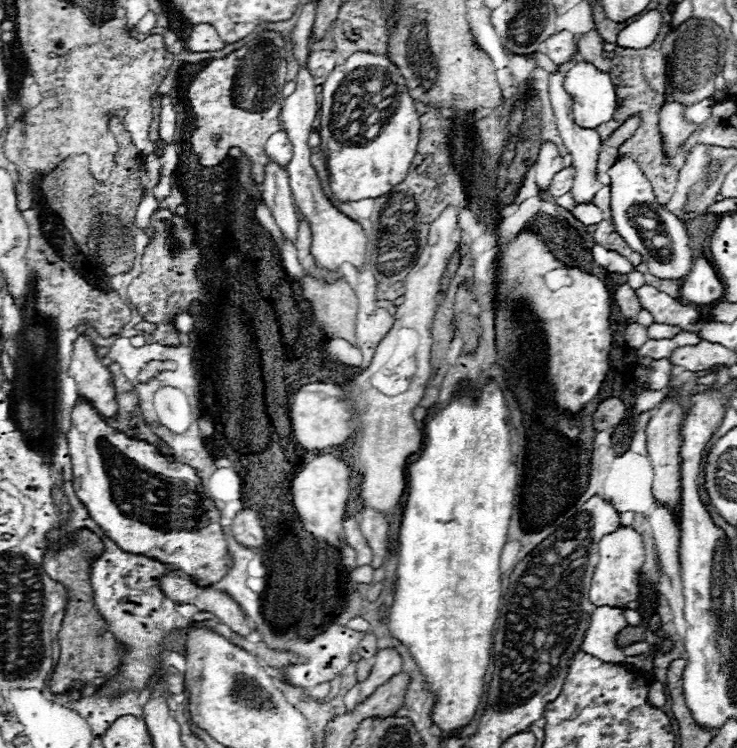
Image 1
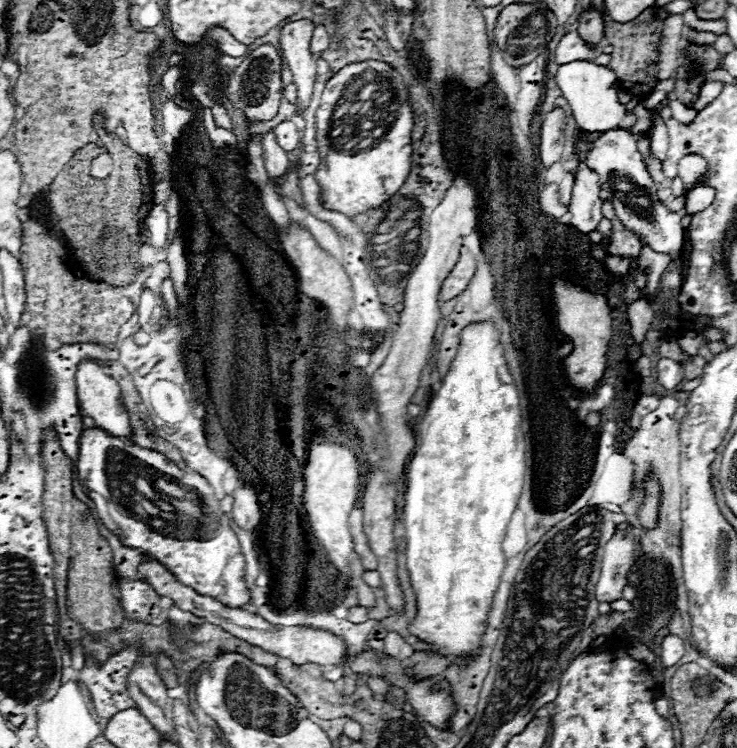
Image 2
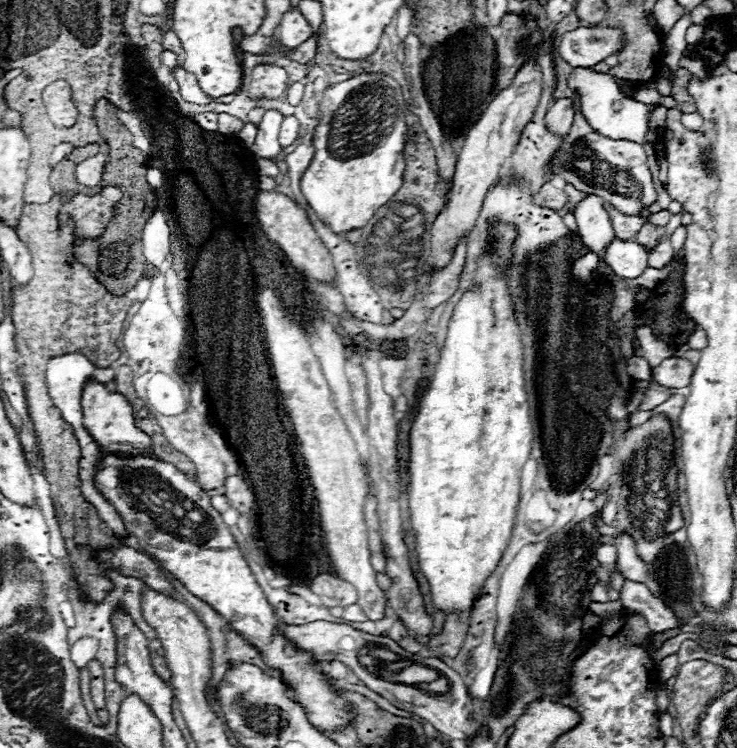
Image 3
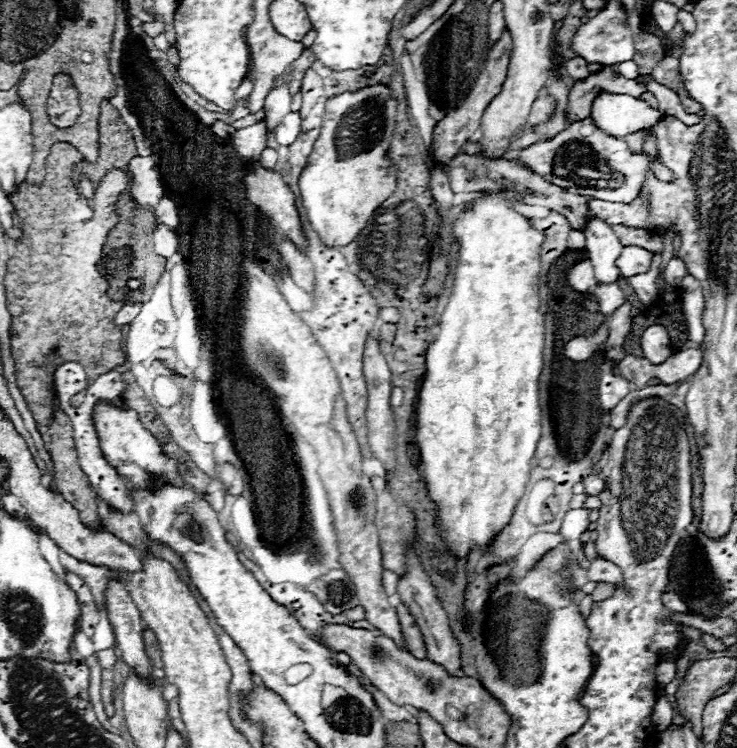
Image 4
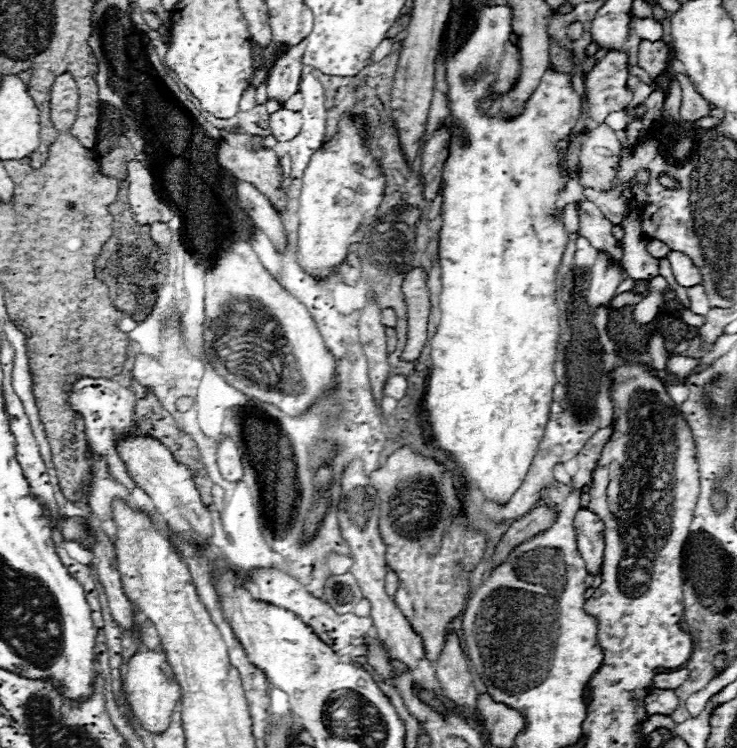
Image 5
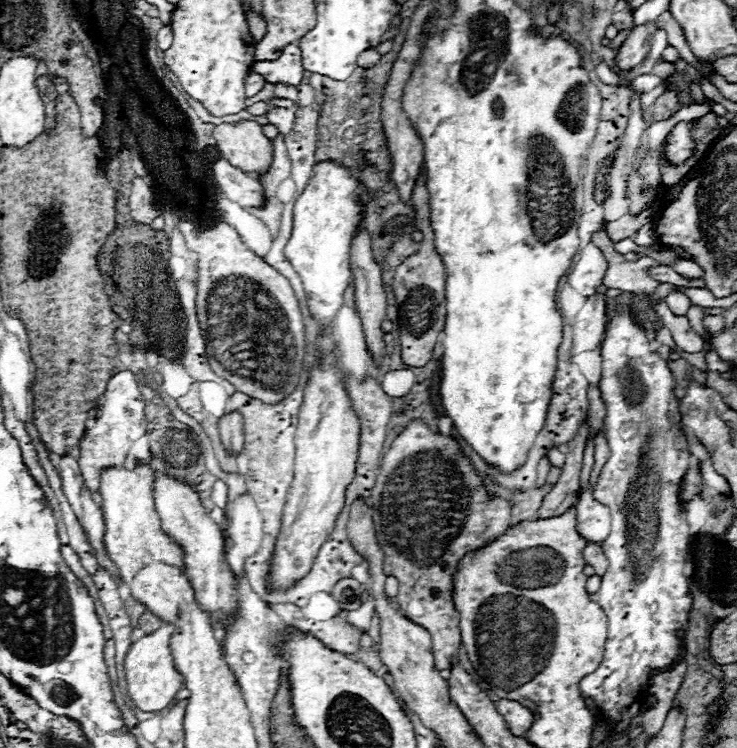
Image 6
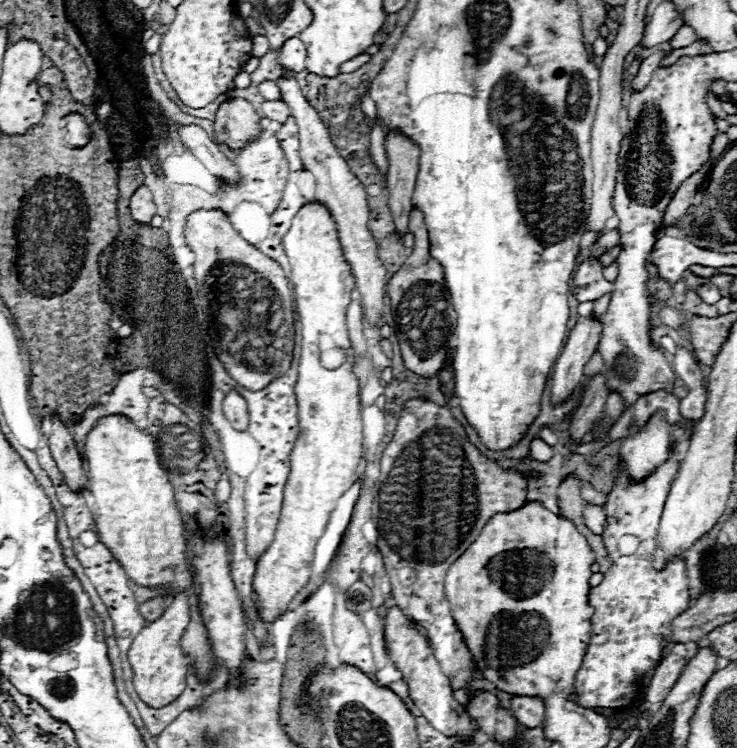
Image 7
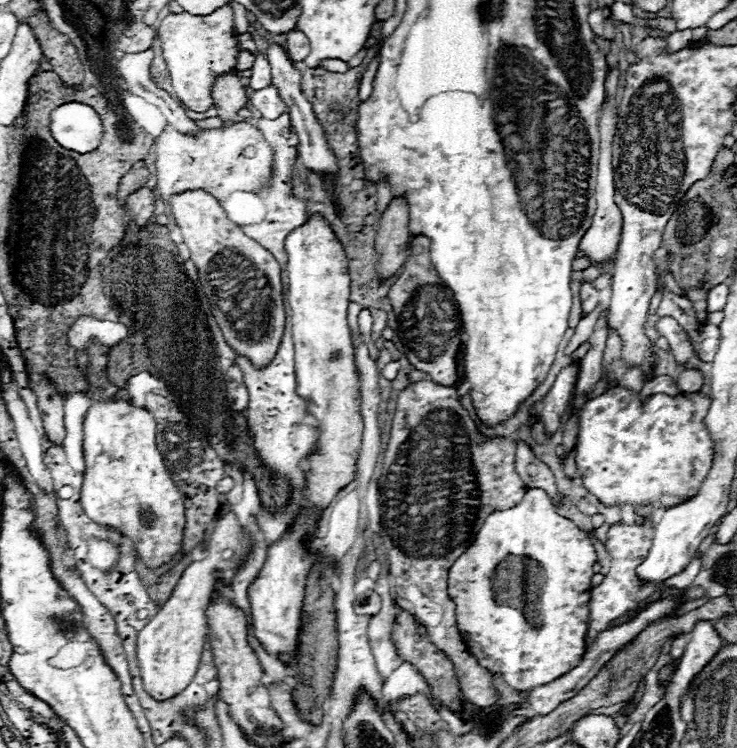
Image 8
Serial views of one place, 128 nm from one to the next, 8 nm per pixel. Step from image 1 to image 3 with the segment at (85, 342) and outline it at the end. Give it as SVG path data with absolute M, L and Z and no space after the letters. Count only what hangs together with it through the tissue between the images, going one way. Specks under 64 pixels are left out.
M88 380L84 386L84 394L82 394L82 410L84 410L86 430L90 430L90 434L94 436L94 440L98 442L98 446L104 452L122 454L122 456L138 456L138 454L154 456L150 436L144 434L136 426L132 406L128 404L128 400L122 394L110 392L104 384L98 384L96 380Z

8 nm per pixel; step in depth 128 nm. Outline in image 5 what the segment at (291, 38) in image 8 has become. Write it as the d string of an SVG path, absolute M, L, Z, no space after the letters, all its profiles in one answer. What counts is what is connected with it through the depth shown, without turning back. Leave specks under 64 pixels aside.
M304 42L292 46L286 54L282 54L268 78L268 98L278 98L286 102L292 94L298 92L300 88L300 78L302 78L302 52L304 52Z

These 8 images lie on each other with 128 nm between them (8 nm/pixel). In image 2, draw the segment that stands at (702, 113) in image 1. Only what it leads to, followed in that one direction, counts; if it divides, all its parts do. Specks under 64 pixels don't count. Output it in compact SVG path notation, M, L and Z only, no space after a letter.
M670 100L668 106L670 106L670 110L674 110L674 118L678 122L682 122L682 124L690 124L696 118L696 114L698 114L694 108L688 108L688 106L684 106L678 100Z

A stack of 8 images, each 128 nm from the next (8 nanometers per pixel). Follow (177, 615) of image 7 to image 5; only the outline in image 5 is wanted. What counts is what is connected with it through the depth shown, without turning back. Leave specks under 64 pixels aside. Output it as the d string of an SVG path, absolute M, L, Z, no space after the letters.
M158 646L156 650L138 650L126 664L122 682L124 682L128 706L132 708L134 716L140 722L142 720L150 722L150 724L144 724L150 732L164 732L170 724L170 714L176 702L180 700L180 686L172 674L172 668L166 662L166 654L162 646Z

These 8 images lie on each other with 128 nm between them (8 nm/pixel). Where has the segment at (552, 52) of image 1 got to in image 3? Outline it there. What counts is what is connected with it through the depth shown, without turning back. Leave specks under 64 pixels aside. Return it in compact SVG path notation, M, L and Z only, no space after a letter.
M578 26L562 36L558 54L574 68L594 66L612 54L618 54L624 46L622 28L602 26Z

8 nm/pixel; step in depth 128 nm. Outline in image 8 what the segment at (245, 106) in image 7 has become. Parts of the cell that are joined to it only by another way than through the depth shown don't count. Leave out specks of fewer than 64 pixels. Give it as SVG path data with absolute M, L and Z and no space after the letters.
M226 72L218 76L218 82L214 84L214 106L218 108L218 116L226 122L234 122L238 118L238 110L248 102L246 88L242 84L242 78L234 72Z

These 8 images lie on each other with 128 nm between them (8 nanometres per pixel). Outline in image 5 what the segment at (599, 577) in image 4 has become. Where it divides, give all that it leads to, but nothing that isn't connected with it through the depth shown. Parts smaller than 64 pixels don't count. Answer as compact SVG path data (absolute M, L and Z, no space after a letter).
M580 508L574 518L574 528L576 528L578 552L582 554L588 572L596 574L604 556L604 538L602 538L604 522L590 508Z

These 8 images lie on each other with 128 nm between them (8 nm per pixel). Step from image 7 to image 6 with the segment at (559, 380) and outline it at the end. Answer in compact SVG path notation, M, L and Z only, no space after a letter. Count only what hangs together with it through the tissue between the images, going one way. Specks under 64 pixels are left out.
M604 294L590 296L574 322L574 346L572 356L584 350L594 350L600 346L606 328L606 298Z

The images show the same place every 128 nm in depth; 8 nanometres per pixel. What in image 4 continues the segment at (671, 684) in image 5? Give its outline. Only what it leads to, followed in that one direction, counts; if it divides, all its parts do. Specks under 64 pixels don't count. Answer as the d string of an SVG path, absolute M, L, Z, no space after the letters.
M674 662L658 664L658 668L656 668L656 682L660 686L666 686L668 682L672 682L674 676L676 676L676 664Z

